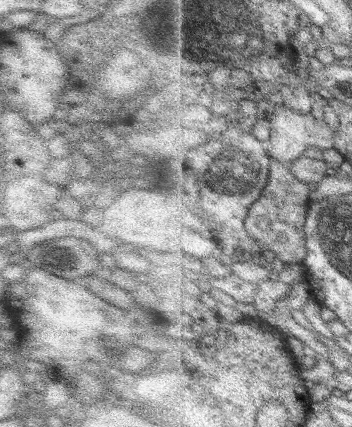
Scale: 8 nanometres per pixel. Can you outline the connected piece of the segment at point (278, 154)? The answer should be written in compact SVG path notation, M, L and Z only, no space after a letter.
M274 102L274 113L269 118L271 122L271 138L264 148L273 159L277 159L291 168L293 161L303 157L307 150L320 149L325 151L336 146L336 131L329 126L329 122L315 118L313 114L304 115L284 105L283 102Z

